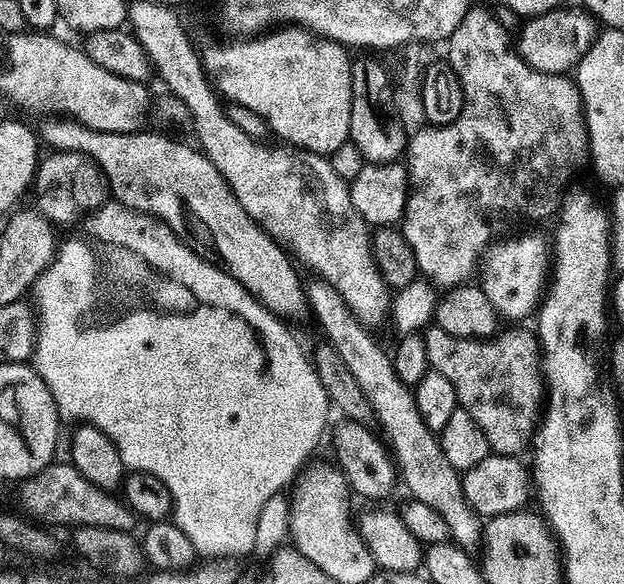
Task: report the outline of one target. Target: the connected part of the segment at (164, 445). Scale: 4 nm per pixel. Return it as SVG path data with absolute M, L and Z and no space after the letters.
M109 200L96 210L92 211L84 219L85 227L82 228L81 234L77 234L74 238L69 238L66 242L62 241L57 247L57 253L54 254L52 262L47 269L37 278L31 291L31 302L35 307L35 369L42 378L45 379L47 388L51 392L51 396L57 405L57 417L64 420L65 418L72 424L84 424L86 426L94 426L99 428L99 432L106 434L115 444L115 448L119 452L119 456L123 460L126 471L137 471L139 473L150 473L156 479L161 480L167 486L167 489L173 497L172 521L178 518L229 518L229 510L253 510L253 506L257 506L257 510L262 511L263 505L261 498L271 499L271 496L282 493L292 483L293 479L299 474L303 465L309 460L309 453L316 448L321 442L321 433L325 430L325 417L328 416L329 410L331 414L331 403L329 400L329 391L326 383L319 375L313 371L313 366L309 363L307 355L301 351L301 346L297 343L297 338L288 330L286 323L282 319L276 317L270 310L263 308L256 302L253 297L246 292L238 282L234 282L230 274L225 273L219 266L214 266L212 262L205 258L200 258L192 248L185 245L178 238L177 233L173 231L166 222L160 222L158 218L152 218L149 214L141 214L137 210L132 210L121 205L116 200Z

